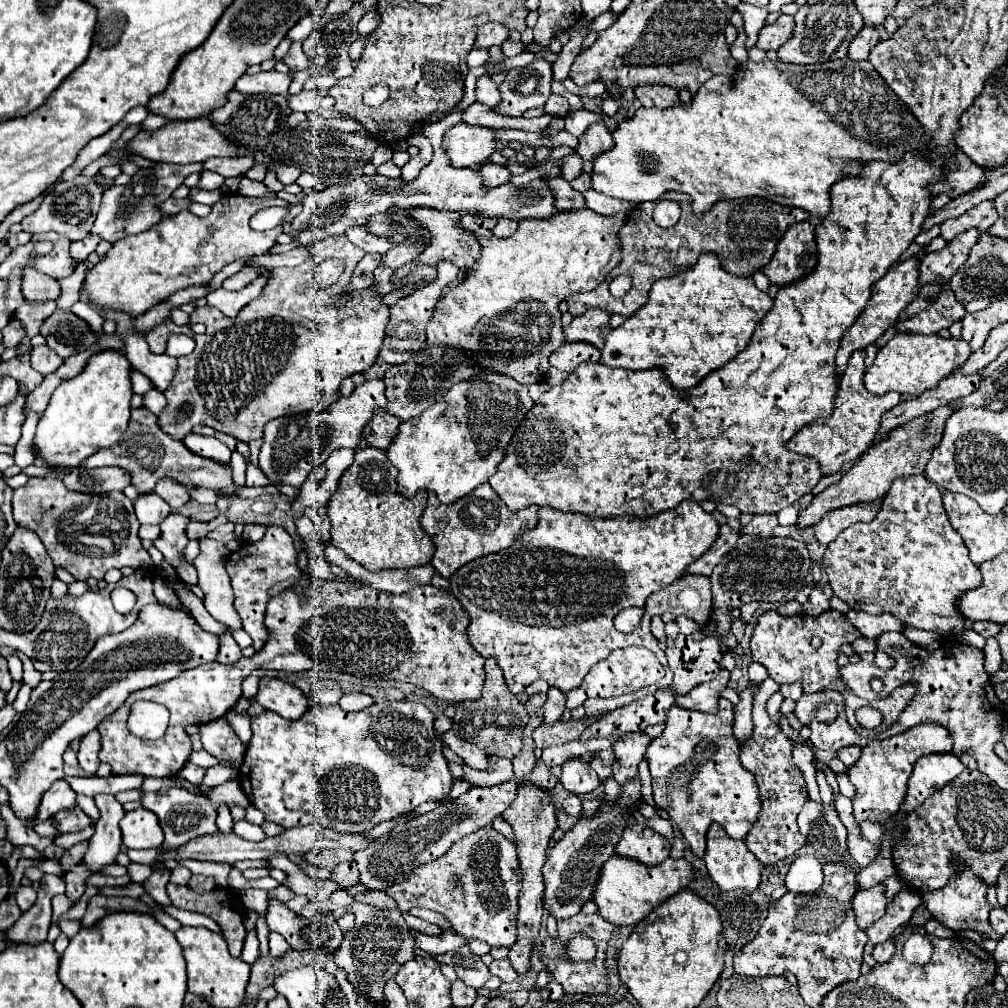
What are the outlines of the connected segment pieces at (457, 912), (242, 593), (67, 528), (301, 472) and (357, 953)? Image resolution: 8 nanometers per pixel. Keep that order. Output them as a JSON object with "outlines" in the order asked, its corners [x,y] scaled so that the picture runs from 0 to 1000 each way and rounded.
{"outlines":[[[[483,818],[453,834],[439,850],[414,860],[406,872],[388,878],[384,886],[400,906],[410,900],[428,902],[438,906],[461,932],[477,932],[487,939],[507,939],[511,936],[515,882],[517,866],[511,836]]],[[[269,521],[269,523],[265,523],[265,529],[261,531],[261,535],[257,535],[253,539],[241,539],[239,545],[231,547],[225,555],[225,568],[229,572],[229,582],[233,588],[233,604],[241,616],[241,624],[249,630],[253,644],[259,644],[267,636],[267,624],[263,622],[263,602],[269,594],[267,586],[271,580],[275,580],[283,574],[295,574],[295,578],[285,584],[293,586],[303,596],[311,596],[311,592],[307,590],[307,584],[311,582],[313,576],[297,563],[295,553],[297,553],[295,545],[293,545],[291,535],[285,529],[285,525],[281,525],[277,521]]],[[[59,473],[29,475],[13,489],[13,513],[19,521],[33,525],[41,533],[53,559],[64,563],[78,576],[84,576],[86,572],[94,572],[100,576],[108,564],[154,564],[150,551],[144,547],[136,531],[138,517],[132,507],[132,497],[126,495],[120,487],[108,487],[104,493],[80,493],[74,491],[74,487],[68,487]]],[[[362,378],[354,382],[348,394],[338,394],[322,408],[316,410],[293,410],[285,414],[275,414],[263,422],[261,441],[257,449],[257,463],[265,471],[269,481],[299,481],[307,475],[307,469],[318,461],[328,447],[338,443],[350,443],[358,436],[362,420],[368,416],[374,404],[382,404],[382,384],[380,378]]],[[[350,896],[348,904],[352,908],[352,920],[342,926],[340,936],[332,945],[332,955],[344,965],[346,973],[354,977],[358,985],[372,993],[384,993],[380,979],[394,967],[402,953],[412,949],[412,934],[404,924],[400,906],[392,906],[392,902],[374,902],[362,896]]]]}

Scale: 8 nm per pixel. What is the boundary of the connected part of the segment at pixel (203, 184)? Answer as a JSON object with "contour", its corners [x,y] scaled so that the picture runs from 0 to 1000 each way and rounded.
{"contour":[[[203,170],[203,174],[199,176],[199,180],[197,180],[195,186],[199,186],[199,188],[219,188],[221,182],[223,182],[223,178],[219,174]]]}

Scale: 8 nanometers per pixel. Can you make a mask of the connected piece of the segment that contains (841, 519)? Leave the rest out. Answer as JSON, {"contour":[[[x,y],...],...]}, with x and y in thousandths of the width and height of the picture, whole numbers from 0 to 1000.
{"contour":[[[874,495],[858,501],[840,501],[834,505],[824,505],[813,519],[805,523],[813,541],[822,541],[836,525],[852,517],[864,517],[874,503]]]}

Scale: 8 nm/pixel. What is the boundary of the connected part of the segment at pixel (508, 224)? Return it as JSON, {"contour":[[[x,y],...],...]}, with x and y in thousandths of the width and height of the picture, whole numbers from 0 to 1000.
{"contour":[[[497,217],[497,219],[493,219],[489,231],[491,231],[491,235],[505,235],[505,233],[511,231],[511,227],[513,227],[513,221],[511,221],[511,219]]]}

